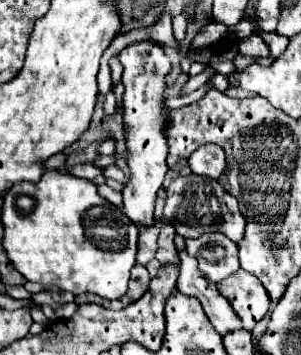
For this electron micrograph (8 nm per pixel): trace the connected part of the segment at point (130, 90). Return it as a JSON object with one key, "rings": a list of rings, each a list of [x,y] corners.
{"rings":[[[139,41],[125,47],[119,53],[119,61],[123,65],[123,123],[127,125],[125,141],[127,141],[127,161],[131,169],[131,177],[123,189],[123,213],[139,227],[153,227],[153,207],[157,191],[163,185],[167,173],[167,143],[163,135],[163,127],[167,125],[167,109],[163,107],[163,87],[165,75],[171,71],[171,63],[161,47],[151,41]]]}

